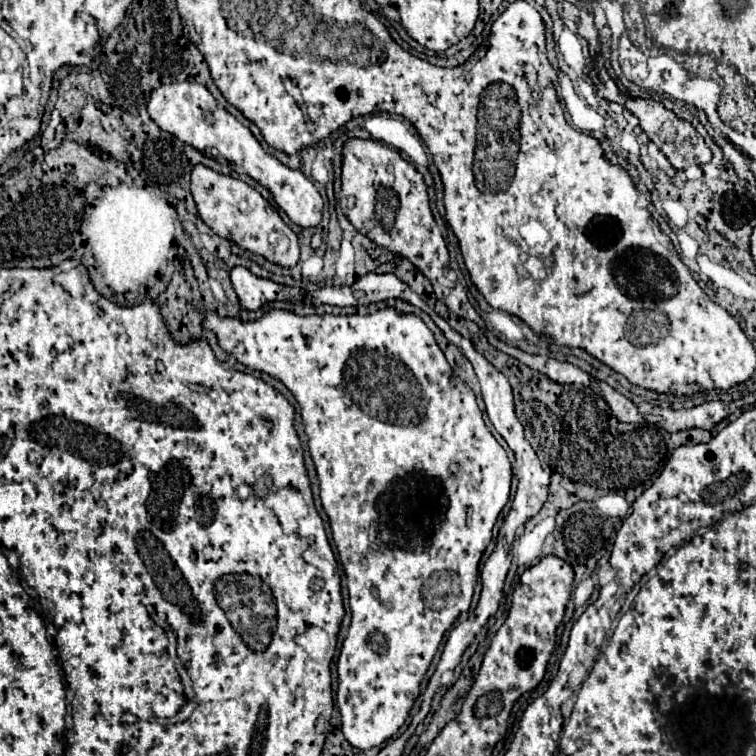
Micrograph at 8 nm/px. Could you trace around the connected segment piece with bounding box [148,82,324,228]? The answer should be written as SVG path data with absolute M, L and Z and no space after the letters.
M196 82L162 84L154 88L154 92L150 94L148 114L162 130L174 134L178 140L194 146L204 154L212 152L212 156L224 158L238 174L246 174L256 182L260 182L262 186L266 186L276 196L274 198L276 204L288 214L288 218L294 224L310 228L322 220L324 202L314 184L302 172L292 170L282 162L278 162L276 158L272 158L254 138L250 128L242 126L232 114L228 114L222 106L218 106L218 102L214 100L214 96L206 86Z

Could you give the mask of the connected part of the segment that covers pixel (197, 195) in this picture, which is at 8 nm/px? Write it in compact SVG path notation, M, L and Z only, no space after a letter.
M196 164L192 168L192 196L198 206L200 218L222 238L234 240L240 248L264 256L280 266L294 266L300 258L300 246L296 234L280 218L278 210L262 198L258 190L246 182L214 172L208 166Z

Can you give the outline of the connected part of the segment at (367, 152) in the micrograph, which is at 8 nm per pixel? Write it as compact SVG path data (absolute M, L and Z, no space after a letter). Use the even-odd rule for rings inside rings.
M348 138L342 146L342 194L340 194L340 206L342 212L348 216L352 226L366 234L376 244L402 254L408 258L434 286L434 294L440 302L444 302L454 314L460 318L476 322L488 336L490 344L498 350L506 352L508 356L518 358L526 366L546 374L554 382L560 384L574 384L580 376L580 368L570 362L558 362L550 356L538 356L538 354L526 354L520 348L508 346L500 342L484 324L484 320L476 314L472 308L466 292L454 292L456 288L456 274L450 270L448 264L448 248L446 242L434 222L430 200L428 200L428 186L424 182L424 176L406 162L396 150L376 142L376 140L362 140L362 138ZM376 198L378 198L378 212L376 212Z

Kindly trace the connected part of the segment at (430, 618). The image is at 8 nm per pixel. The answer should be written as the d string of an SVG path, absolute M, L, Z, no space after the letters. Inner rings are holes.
M392 306L380 308L378 312L366 314L366 316L362 316L362 314L300 316L300 314L294 314L292 310L272 308L266 314L262 314L258 320L250 320L250 322L242 322L240 318L220 318L216 312L206 312L202 324L204 324L204 328L208 328L210 332L216 334L218 344L224 352L232 354L240 364L244 364L252 370L258 370L258 372L266 372L266 374L274 376L276 380L280 380L290 390L290 394L296 398L296 402L302 408L300 412L302 412L304 432L308 436L310 456L312 456L312 462L316 466L316 474L318 474L318 480L320 480L322 508L328 516L332 538L334 538L334 544L336 544L338 556L340 556L338 559L344 566L346 584L348 584L348 592L350 592L352 622L350 622L350 628L348 628L348 634L344 638L342 652L340 652L338 658L338 692L336 692L336 704L338 704L340 716L342 716L342 732L344 732L344 738L354 748L366 750L366 748L380 746L392 734L396 734L400 730L400 726L406 722L408 712L410 712L414 700L420 694L420 682L426 676L426 670L428 670L432 656L436 654L436 650L442 642L444 632L454 624L454 620L462 612L466 612L470 608L480 556L482 556L484 548L488 546L488 542L492 540L494 522L496 522L498 514L502 512L502 508L506 506L508 496L510 496L510 480L512 480L510 460L508 460L504 448L496 442L496 438L486 428L486 424L482 420L482 412L476 404L474 392L460 378L454 378L452 368L450 368L450 364L446 364L446 358L444 358L440 346L436 344L434 334L414 314L402 314ZM358 468L362 470L362 476L352 482L352 472L356 472ZM366 478L370 480L370 488L372 488L370 504L366 504L366 508L362 508L362 528L358 528L358 536L354 536L354 540L350 540L350 520L346 520L346 500L366 500ZM378 532L384 536L384 542L378 538ZM422 586L434 588L434 596L438 596L440 586L450 588L450 592L446 592L446 588L442 588L442 608L426 608L426 602L422 600L422 596L426 600L430 596L426 596L426 588L422 588ZM374 630L384 636L382 642L376 642Z

